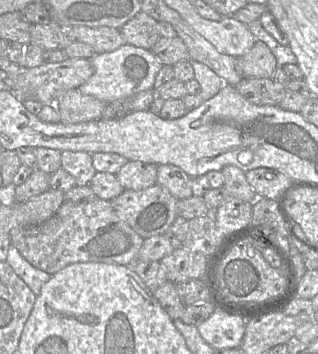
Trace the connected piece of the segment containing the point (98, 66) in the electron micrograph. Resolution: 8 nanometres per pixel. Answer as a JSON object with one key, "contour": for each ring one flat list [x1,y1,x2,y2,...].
{"contour":[[125,44,120,48,95,54,91,59,93,75,77,89,85,95,93,96,105,103,130,98,136,93,154,89,156,75,162,64,151,50]]}

